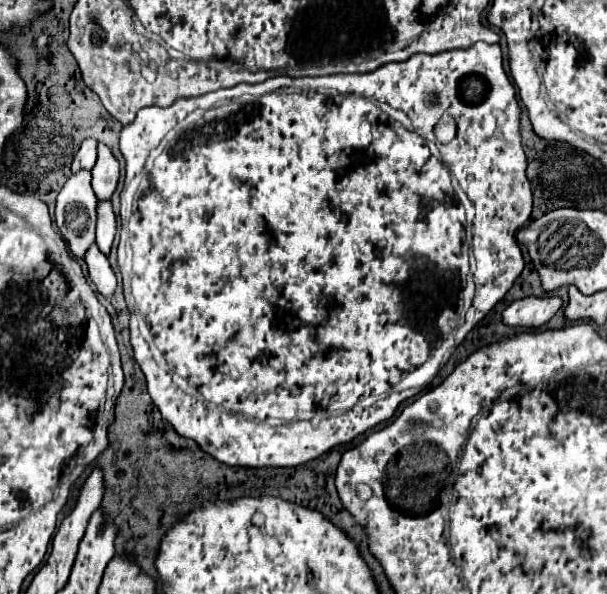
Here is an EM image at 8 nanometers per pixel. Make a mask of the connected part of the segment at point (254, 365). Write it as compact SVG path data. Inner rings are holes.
M482 41L468 49L444 51L438 55L414 55L404 63L386 63L372 73L300 79L274 77L256 85L242 83L232 89L222 89L202 97L180 99L166 109L142 109L134 123L126 125L120 133L119 147L126 163L126 176L120 194L121 229L117 262L123 274L123 295L130 315L130 343L134 347L134 357L146 375L148 393L162 417L182 437L194 439L202 451L230 467L298 467L320 457L336 445L352 441L374 425L388 421L402 401L414 397L428 385L398 381L406 373L412 373L430 361L430 357L436 365L444 365L442 357L446 351L436 347L450 337L462 313L460 293L468 277L468 241L464 239L466 222L473 224L474 220L472 253L476 257L476 293L464 317L462 335L466 335L478 321L486 317L486 313L506 295L524 269L524 259L516 243L516 231L532 213L532 191L526 177L526 155L522 149L518 119L520 107L514 97L514 87L502 69L500 45L488 45ZM444 113L452 115L456 123L456 135L450 143L440 143L434 135L434 127Z

